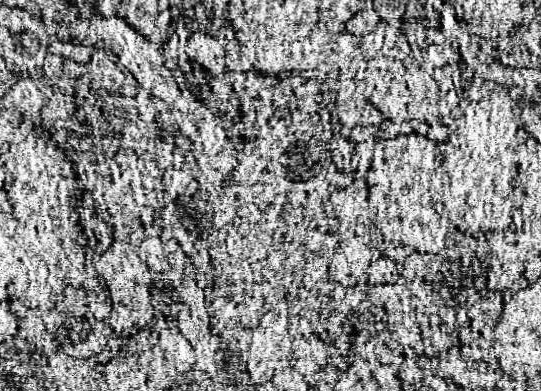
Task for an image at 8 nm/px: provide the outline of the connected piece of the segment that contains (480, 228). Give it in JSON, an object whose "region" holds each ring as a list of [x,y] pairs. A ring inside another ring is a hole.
{"region":[[[491,96],[491,98],[469,104],[463,110],[461,118],[455,122],[455,128],[451,130],[445,142],[445,150],[431,172],[429,196],[435,212],[439,212],[439,216],[445,216],[457,230],[483,236],[485,232],[503,230],[511,224],[511,218],[515,214],[513,182],[518,175],[515,152],[518,129],[518,118],[513,114],[507,98],[503,96]]]}

